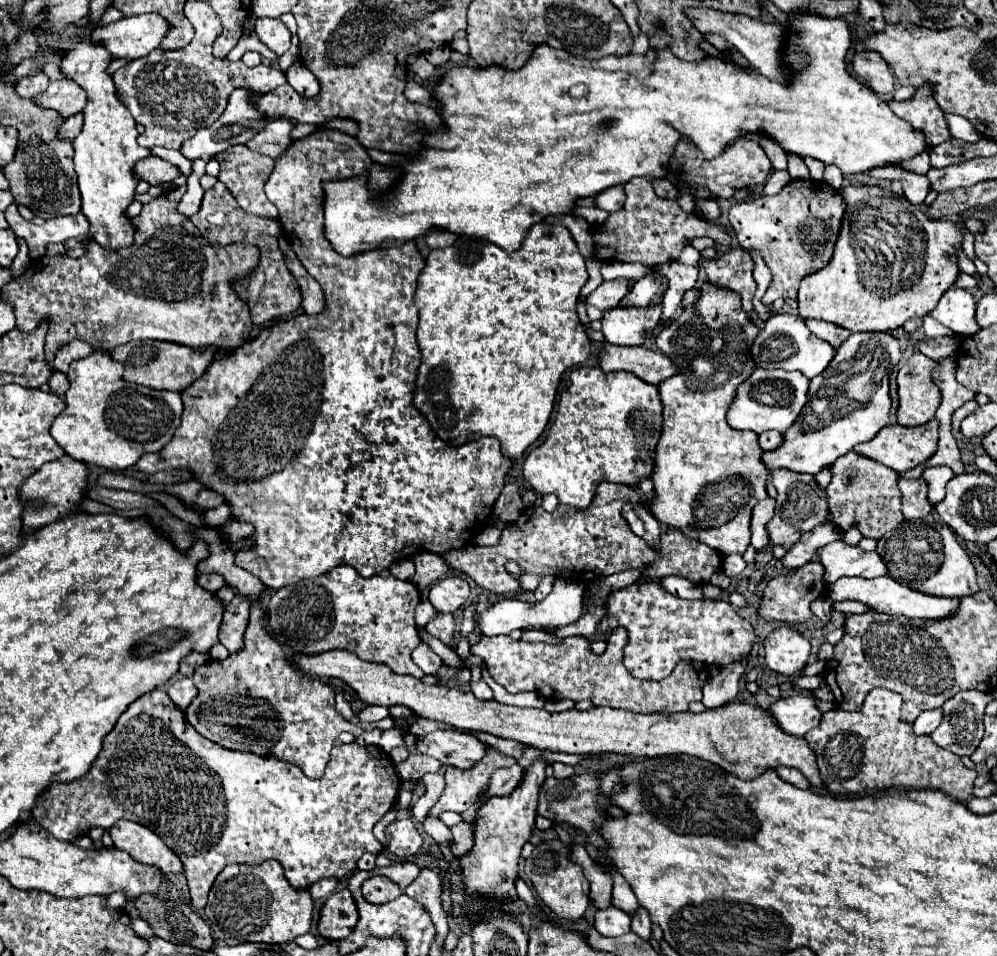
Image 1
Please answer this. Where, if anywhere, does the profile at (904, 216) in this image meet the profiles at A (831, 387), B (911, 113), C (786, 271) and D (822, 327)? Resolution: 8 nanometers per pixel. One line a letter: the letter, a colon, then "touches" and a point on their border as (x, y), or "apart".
A: touches (871, 331)
B: apart
C: touches (833, 245)
D: touches (830, 321)

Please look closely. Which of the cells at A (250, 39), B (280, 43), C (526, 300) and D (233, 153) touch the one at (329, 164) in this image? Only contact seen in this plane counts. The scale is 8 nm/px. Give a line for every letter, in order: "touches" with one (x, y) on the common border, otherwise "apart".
A: apart
B: apart
C: touches (415, 381)
D: touches (266, 194)

